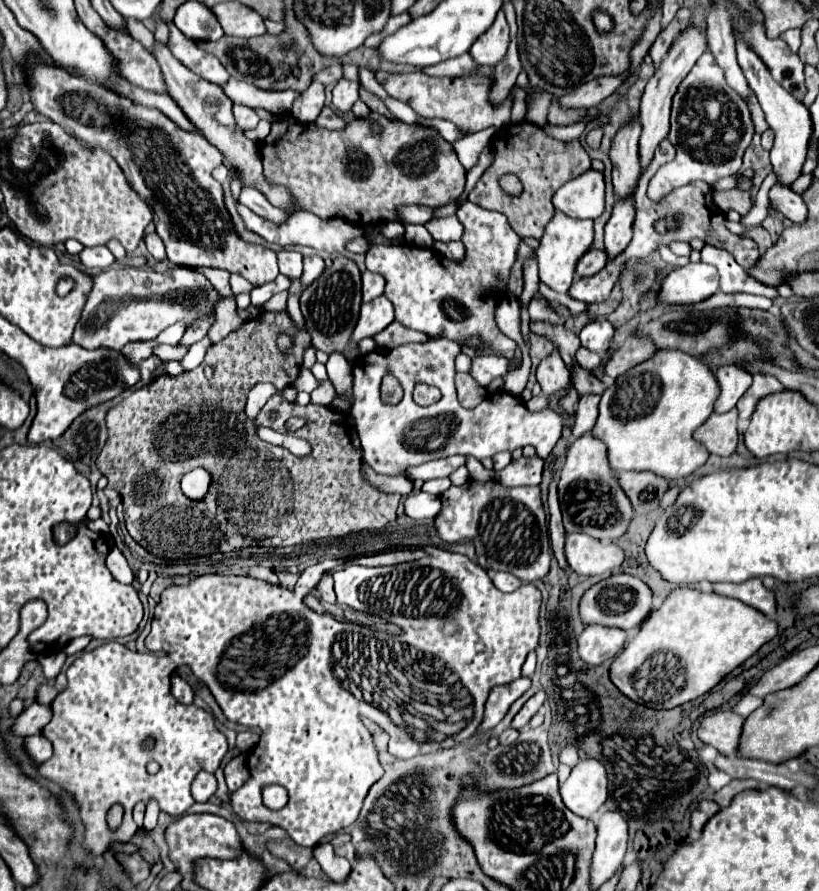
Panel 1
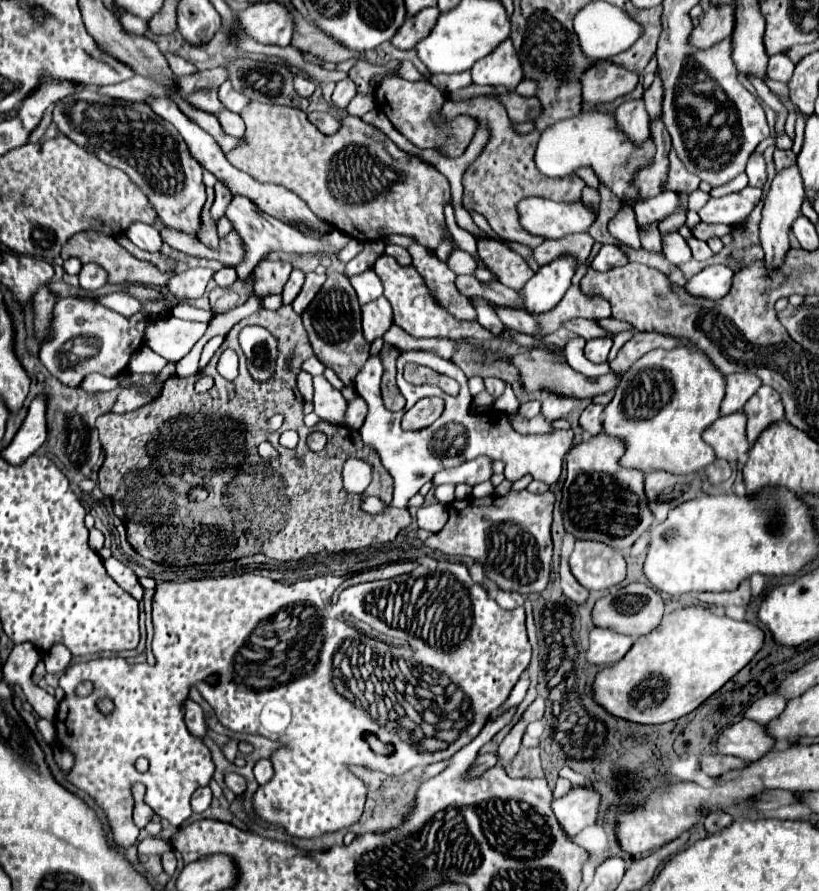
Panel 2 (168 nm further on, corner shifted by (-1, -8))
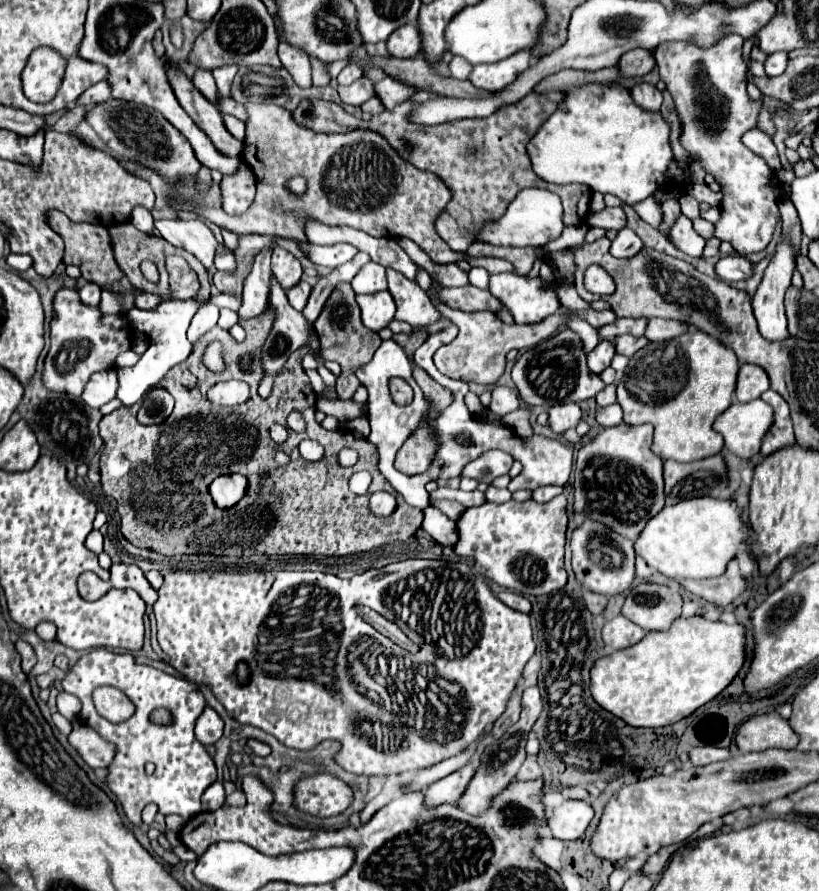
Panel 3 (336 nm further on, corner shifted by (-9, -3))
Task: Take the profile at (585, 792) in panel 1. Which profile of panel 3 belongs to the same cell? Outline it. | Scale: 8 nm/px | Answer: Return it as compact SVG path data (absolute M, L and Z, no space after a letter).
M566 800L554 808L554 814L552 814L548 826L550 826L554 838L576 840L586 832L592 816L594 816L594 810L588 802Z

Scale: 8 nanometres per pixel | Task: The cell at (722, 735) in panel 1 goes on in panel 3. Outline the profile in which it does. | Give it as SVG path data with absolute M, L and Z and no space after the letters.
M778 712L746 720L736 734L736 744L740 752L764 752L770 748L794 750L798 742L798 734Z

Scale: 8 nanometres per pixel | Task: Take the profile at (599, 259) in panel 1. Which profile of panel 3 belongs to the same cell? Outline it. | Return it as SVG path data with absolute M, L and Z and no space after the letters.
M622 228L618 236L612 240L610 254L616 258L632 258L640 250L642 250L642 240L630 228Z

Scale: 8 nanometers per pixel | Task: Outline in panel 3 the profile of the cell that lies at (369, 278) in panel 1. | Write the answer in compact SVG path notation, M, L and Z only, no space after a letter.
M368 262L352 278L352 288L354 288L356 294L374 294L374 292L378 292L378 290L364 290L364 288L382 288L382 290L386 290L386 268L378 266L376 262Z

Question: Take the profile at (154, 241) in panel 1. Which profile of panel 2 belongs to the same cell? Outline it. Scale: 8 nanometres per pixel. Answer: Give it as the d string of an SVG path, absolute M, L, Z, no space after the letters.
M134 223L134 227L130 227L130 231L126 231L126 237L136 247L140 247L140 249L144 249L148 253L160 253L160 249L162 249L162 237L152 225Z

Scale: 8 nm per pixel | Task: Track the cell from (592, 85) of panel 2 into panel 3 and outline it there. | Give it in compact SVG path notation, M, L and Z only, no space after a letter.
M630 50L620 58L618 66L622 74L620 78L640 78L656 66L656 60L652 50Z

